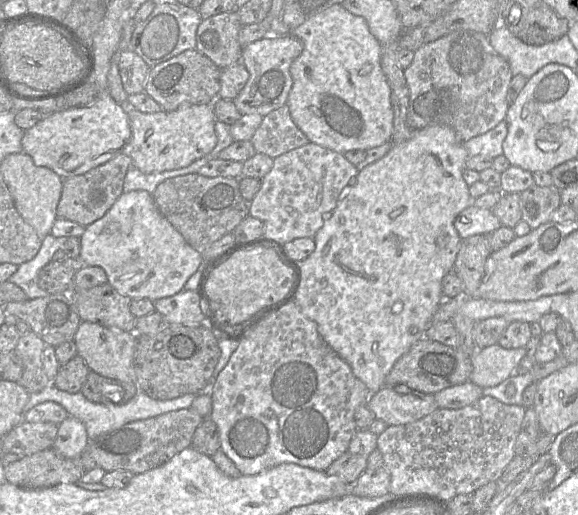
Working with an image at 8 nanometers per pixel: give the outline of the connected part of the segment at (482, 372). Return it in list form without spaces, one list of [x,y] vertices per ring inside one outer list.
[[[499,344],[478,349],[471,357],[472,373],[470,381],[481,388],[497,386],[514,374],[514,370],[526,354],[525,348],[505,349]]]

